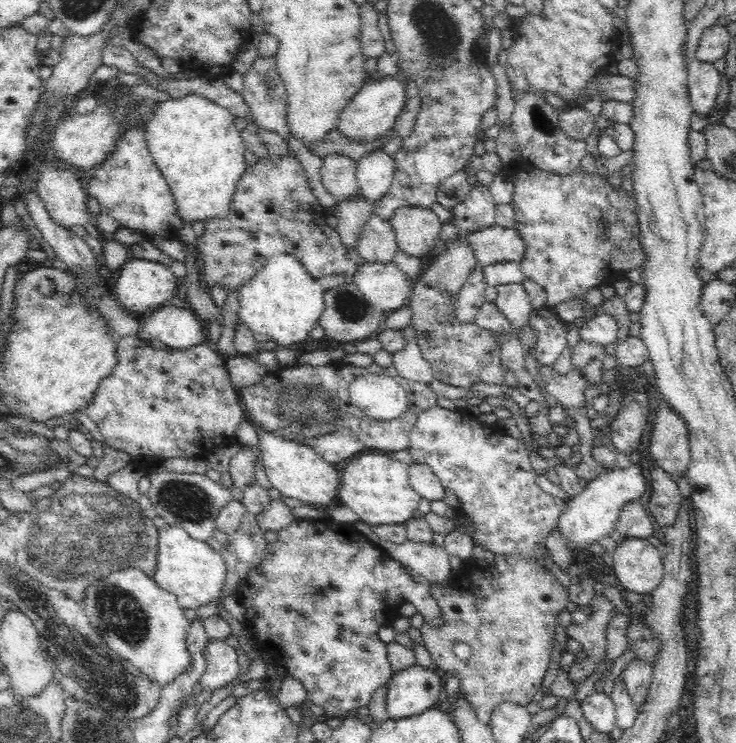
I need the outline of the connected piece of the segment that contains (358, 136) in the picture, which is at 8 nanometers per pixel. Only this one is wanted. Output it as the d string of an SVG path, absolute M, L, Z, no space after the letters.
M386 80L378 84L366 84L350 97L349 105L342 110L335 131L348 142L365 142L370 144L381 138L386 130L390 130L396 115L404 106L404 86L398 80Z

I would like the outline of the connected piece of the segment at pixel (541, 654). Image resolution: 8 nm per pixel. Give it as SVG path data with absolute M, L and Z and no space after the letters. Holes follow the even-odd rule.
M511 553L510 558L496 558L496 564L494 564L492 568L484 570L484 574L472 572L472 578L468 578L468 580L472 580L472 582L466 582L466 584L464 584L464 582L458 582L458 584L454 584L450 590L434 584L430 586L431 594L436 596L436 601L438 601L439 610L441 610L441 620L443 621L441 625L437 627L436 625L430 625L430 623L424 623L419 632L424 642L423 646L430 653L433 668L441 674L454 672L455 676L458 676L460 680L459 688L466 701L470 703L470 708L474 709L478 720L482 722L482 724L488 725L491 720L491 714L499 703L512 702L525 707L529 702L533 701L532 698L534 698L534 694L540 690L542 680L544 680L544 676L546 676L546 672L548 672L548 663L550 662L550 656L552 656L550 652L552 650L552 644L554 643L554 628L556 628L557 623L554 618L557 614L560 614L562 610L570 608L571 603L568 601L568 598L570 598L568 590L564 588L562 584L558 584L559 581L554 575L550 574L545 568L542 568L532 557L522 557L520 553ZM457 641L466 642L466 644L470 646L470 658L461 660L454 654L452 646L454 646L454 643Z

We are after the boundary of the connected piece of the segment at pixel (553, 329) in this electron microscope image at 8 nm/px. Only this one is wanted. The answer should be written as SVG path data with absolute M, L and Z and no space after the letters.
M546 307L532 310L529 322L538 336L536 351L533 353L536 360L544 366L552 367L567 348L567 334L562 329L564 323L558 320L555 310Z

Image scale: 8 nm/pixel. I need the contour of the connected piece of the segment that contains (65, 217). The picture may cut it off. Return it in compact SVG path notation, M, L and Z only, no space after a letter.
M38 166L36 193L44 203L54 223L72 230L93 221L86 206L86 192L70 170L56 170L56 166Z

